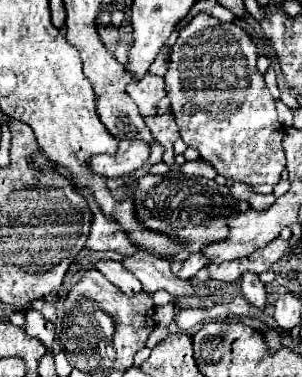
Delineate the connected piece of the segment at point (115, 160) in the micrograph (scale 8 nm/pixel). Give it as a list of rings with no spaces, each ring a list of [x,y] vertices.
[[[120,140],[116,156],[94,156],[92,170],[108,178],[130,176],[140,170],[150,156],[150,144],[144,140]]]

